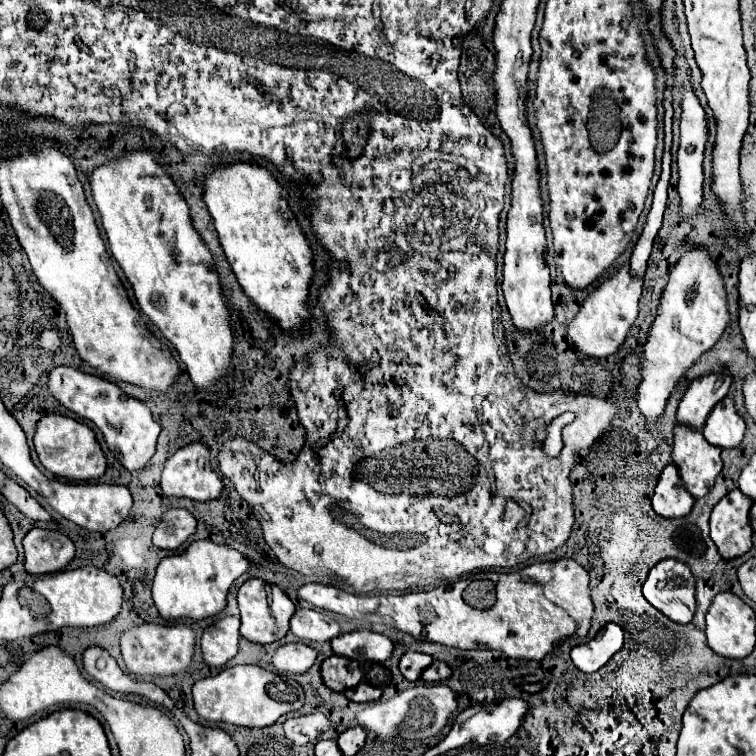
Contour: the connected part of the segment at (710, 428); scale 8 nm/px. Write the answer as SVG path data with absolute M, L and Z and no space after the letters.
M726 396L720 404L716 404L712 416L708 416L702 434L710 444L728 450L740 446L744 430L746 430L744 420L738 416L734 402Z

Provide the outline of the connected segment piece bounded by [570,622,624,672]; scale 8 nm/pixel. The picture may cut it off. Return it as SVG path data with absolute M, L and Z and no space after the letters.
M610 622L596 634L596 638L572 648L572 662L580 672L596 672L622 648L622 640L624 630Z

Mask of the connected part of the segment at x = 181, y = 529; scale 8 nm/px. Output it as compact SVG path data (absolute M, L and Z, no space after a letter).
M172 508L164 512L160 524L154 530L154 546L176 550L190 538L194 530L196 518L184 508Z

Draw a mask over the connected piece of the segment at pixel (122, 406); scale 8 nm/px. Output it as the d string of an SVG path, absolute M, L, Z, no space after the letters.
M58 366L48 376L48 392L70 412L94 422L104 434L108 448L114 452L114 456L126 470L142 470L154 456L156 440L162 432L160 424L154 420L152 412L140 400L126 396L116 384L102 380L98 376L84 374L70 366Z

